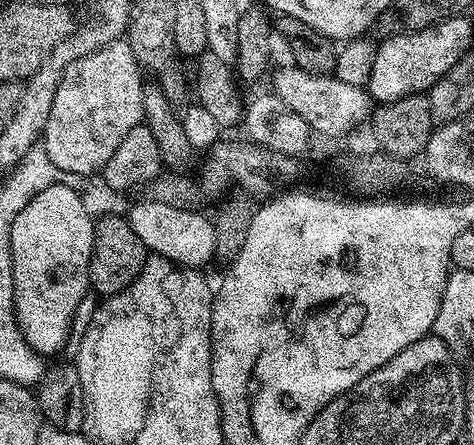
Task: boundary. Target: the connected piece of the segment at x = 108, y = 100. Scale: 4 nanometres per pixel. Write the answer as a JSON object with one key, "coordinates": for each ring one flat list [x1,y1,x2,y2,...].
{"coordinates":[[104,41,97,50,82,54,63,69,57,84,57,96,53,96,53,109,49,111,49,124,41,136,41,148,53,160,56,170,73,172,84,176,95,176,102,171,104,164,117,152,117,144,133,132,133,128,143,122,144,71,134,58,130,44]]}

